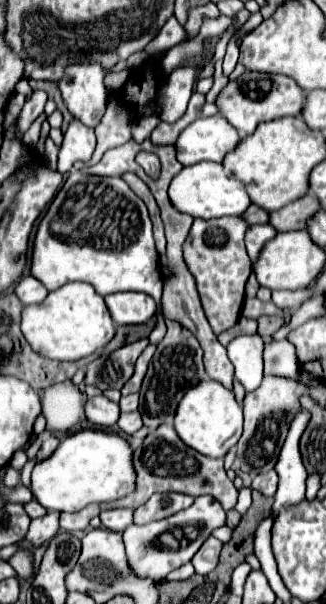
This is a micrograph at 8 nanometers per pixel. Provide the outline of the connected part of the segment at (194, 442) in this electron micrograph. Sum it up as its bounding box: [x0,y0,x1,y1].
[175,380,243,458]

